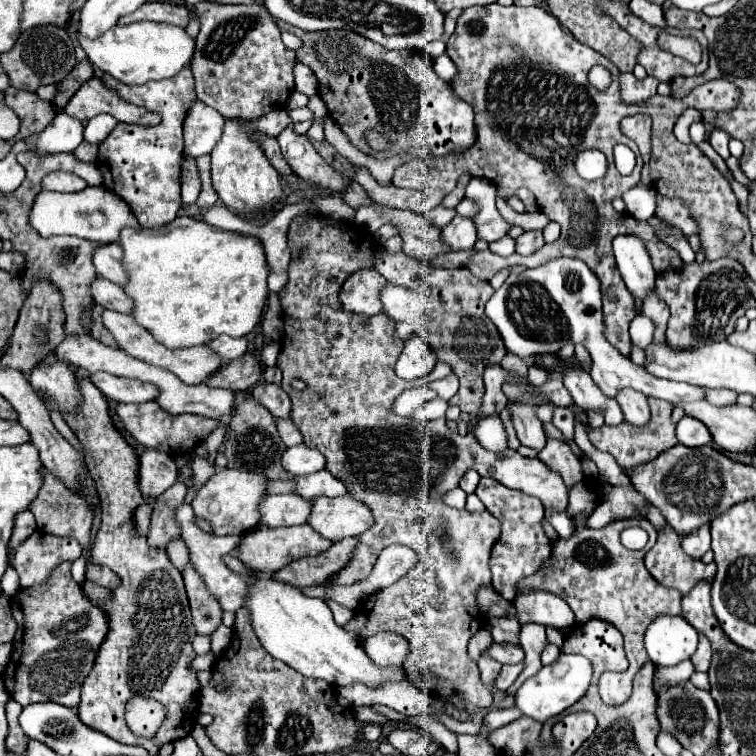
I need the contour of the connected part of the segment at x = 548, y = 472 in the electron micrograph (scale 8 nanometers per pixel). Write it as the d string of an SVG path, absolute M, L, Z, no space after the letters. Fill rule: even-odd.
M298 215L298 217L292 219L290 229L288 229L288 247L290 247L290 257L292 257L292 259L290 259L290 265L288 265L288 283L286 283L286 287L278 293L280 303L282 303L282 309L284 309L284 326L281 340L282 347L277 359L277 366L281 369L282 373L284 373L284 379L282 379L280 385L282 385L282 389L290 395L290 401L292 401L290 421L292 421L292 423L298 427L298 431L302 433L304 445L306 445L306 447L318 449L318 451L326 457L326 471L332 471L332 475L334 475L336 479L342 479L342 483L344 483L346 489L348 489L348 495L354 497L354 499L358 499L360 503L366 503L366 507L370 507L370 511L372 511L372 515L374 515L374 527L370 527L364 535L358 535L358 537L356 537L358 543L356 543L356 547L354 547L352 559L346 563L346 567L342 567L342 571L334 573L324 585L326 585L326 587L334 587L334 585L354 585L354 583L358 583L358 581L364 581L364 579L372 573L372 567L374 567L374 563L376 563L376 557L378 557L378 553L380 553L384 547L394 545L394 543L412 547L412 551L416 551L416 553L420 555L420 559L418 559L418 563L410 569L410 573L404 575L402 579L398 579L392 587L382 589L380 593L370 595L370 597L368 597L368 603L362 605L362 607L356 611L354 619L348 621L348 623L344 625L344 629L354 631L360 639L366 639L366 637L370 637L370 635L374 635L374 633L378 633L378 631L394 631L394 633L400 633L400 635L406 637L408 643L410 643L410 653L408 653L403 665L406 672L414 677L416 687L425 690L426 683L424 678L436 675L436 677L442 679L440 695L450 695L450 693L456 691L462 699L466 699L466 701L470 701L470 703L474 703L474 705L478 705L478 707L490 707L490 705L492 705L492 695L490 695L490 693L486 691L486 687L480 683L478 669L476 669L476 665L468 659L466 645L468 645L468 639L474 635L476 627L478 627L478 625L486 625L484 615L476 609L474 595L476 595L476 589L478 589L480 585L484 585L484 583L490 585L488 557L490 557L492 545L496 543L496 539L498 539L498 535L500 535L500 523L498 523L486 509L480 511L480 513L472 513L472 511L468 511L468 509L450 509L450 507L442 505L438 499L440 499L442 493L446 493L446 491L458 487L460 477L462 477L468 469L478 471L482 477L494 477L496 481L506 483L506 487L516 487L518 491L535 496L541 500L544 508L554 507L556 511L564 511L566 509L566 503L568 503L568 487L566 487L564 479L562 479L554 469L546 467L546 463L542 463L538 457L528 459L528 457L522 457L522 455L520 455L518 451L514 451L514 449L508 449L506 453L490 453L490 451L482 449L482 447L476 443L476 439L474 439L472 433L468 433L468 435L464 435L464 437L462 437L462 435L450 433L448 427L446 427L446 419L436 419L436 421L432 421L432 423L418 423L418 421L414 421L414 419L404 419L404 417L392 415L390 407L392 407L394 399L404 391L404 389L402 389L402 379L398 379L398 375L394 373L394 365L396 365L398 355L401 354L404 348L404 342L399 339L394 339L394 323L392 323L388 317L382 317L382 315L366 317L366 315L346 313L346 311L342 311L340 301L338 301L338 291L340 291L342 283L346 281L346 277L352 275L352 273L358 271L358 269L372 267L372 257L374 257L374 251L372 251L372 249L374 249L374 245L376 245L374 237L372 237L368 231L362 231L360 227L354 227L354 223L350 223L350 221L340 221L340 219L326 217L326 215L310 215L310 217ZM292 379L302 379L302 381L308 385L308 389L306 389L306 391L296 391L296 389L292 387Z

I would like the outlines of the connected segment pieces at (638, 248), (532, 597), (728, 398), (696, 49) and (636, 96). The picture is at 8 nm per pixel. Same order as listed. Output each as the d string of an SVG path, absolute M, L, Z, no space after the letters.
M618 235L614 239L614 257L630 293L644 299L646 293L654 287L656 271L642 239L636 235Z
M522 591L516 595L512 605L516 609L516 619L520 625L544 623L566 629L574 623L570 605L558 595L550 595L548 591Z
M704 389L706 391L706 401L712 405L734 405L736 403L736 393L726 391L726 389Z
M661 33L659 45L665 51L684 57L686 60L698 64L701 61L702 50L698 41L692 37L680 37Z
M622 73L620 75L620 89L622 89L622 99L626 103L636 103L636 101L646 101L648 97L656 95L660 81L654 77L646 79L636 79L634 73Z

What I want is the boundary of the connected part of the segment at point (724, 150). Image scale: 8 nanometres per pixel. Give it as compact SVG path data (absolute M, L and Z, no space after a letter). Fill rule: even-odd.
M714 129L712 133L710 133L710 145L714 147L714 151L722 157L722 159L728 159L730 157L730 151L728 151L728 141L730 141L730 137L726 135L726 131L718 131L718 129Z

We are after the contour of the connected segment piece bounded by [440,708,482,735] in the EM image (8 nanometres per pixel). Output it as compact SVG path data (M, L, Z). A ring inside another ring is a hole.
M441 708L440 721L452 732L457 734L470 734L475 735L480 728L480 721L482 721L482 713L475 713L470 721L464 723L455 721L452 717L444 713L444 709Z

